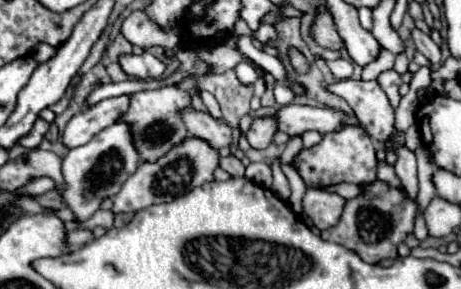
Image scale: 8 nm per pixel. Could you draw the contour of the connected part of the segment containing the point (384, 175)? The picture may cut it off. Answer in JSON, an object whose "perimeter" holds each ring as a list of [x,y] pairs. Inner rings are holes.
{"perimeter":[[[381,145],[377,147],[377,157],[379,157],[379,171],[377,171],[377,179],[387,183],[387,185],[395,185],[395,189],[403,189],[403,183],[399,181],[399,177],[395,175],[395,169],[389,167],[385,163],[385,153],[381,149]]]}

